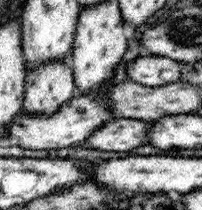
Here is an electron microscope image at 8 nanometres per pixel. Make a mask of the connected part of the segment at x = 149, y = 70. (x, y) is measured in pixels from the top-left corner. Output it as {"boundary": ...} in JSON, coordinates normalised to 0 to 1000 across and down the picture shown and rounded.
{"boundary":[[[713,262],[639,305],[639,376],[728,414],[807,414],[896,386],[916,305],[817,267]]]}

